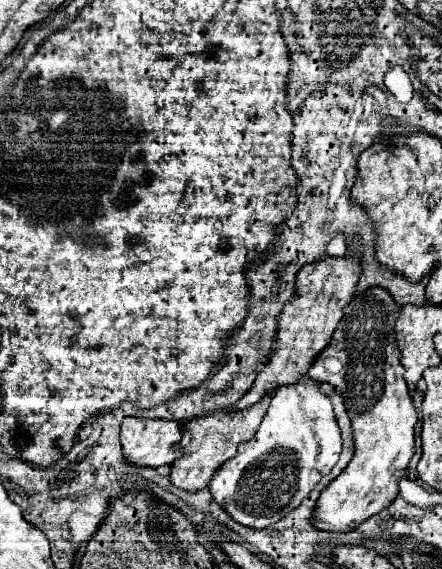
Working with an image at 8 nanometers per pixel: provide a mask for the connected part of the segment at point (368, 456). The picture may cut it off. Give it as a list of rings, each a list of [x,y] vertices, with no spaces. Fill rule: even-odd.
[[[368,288],[356,294],[344,308],[332,344],[316,356],[310,378],[328,382],[344,400],[354,430],[354,456],[344,472],[320,494],[312,524],[318,530],[348,532],[362,520],[384,510],[398,494],[398,482],[414,456],[414,428],[418,422],[410,390],[402,378],[400,350],[396,348],[394,324],[400,306],[384,288]]]

